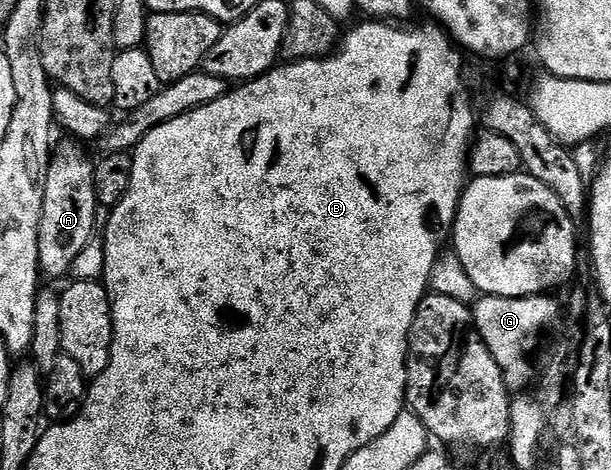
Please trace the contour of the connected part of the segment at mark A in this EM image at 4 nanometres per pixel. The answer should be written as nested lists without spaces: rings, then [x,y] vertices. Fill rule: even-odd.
[[[67,138],[63,145],[54,149],[49,174],[45,182],[45,206],[41,212],[41,234],[39,235],[39,271],[44,277],[67,276],[77,254],[85,250],[96,239],[95,232],[95,164],[90,160],[74,139]]]

